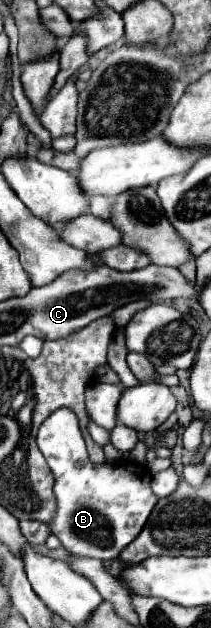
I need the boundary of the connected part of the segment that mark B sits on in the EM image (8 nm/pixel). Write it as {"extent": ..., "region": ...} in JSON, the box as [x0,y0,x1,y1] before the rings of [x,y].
{"extent":[37,409,157,561],"region":[[[57,409],[41,427],[37,445],[55,475],[57,511],[49,523],[61,545],[75,553],[101,561],[115,559],[141,533],[157,497],[151,491],[151,471],[141,463],[93,465],[87,457],[85,441],[77,417],[69,409]]]}

